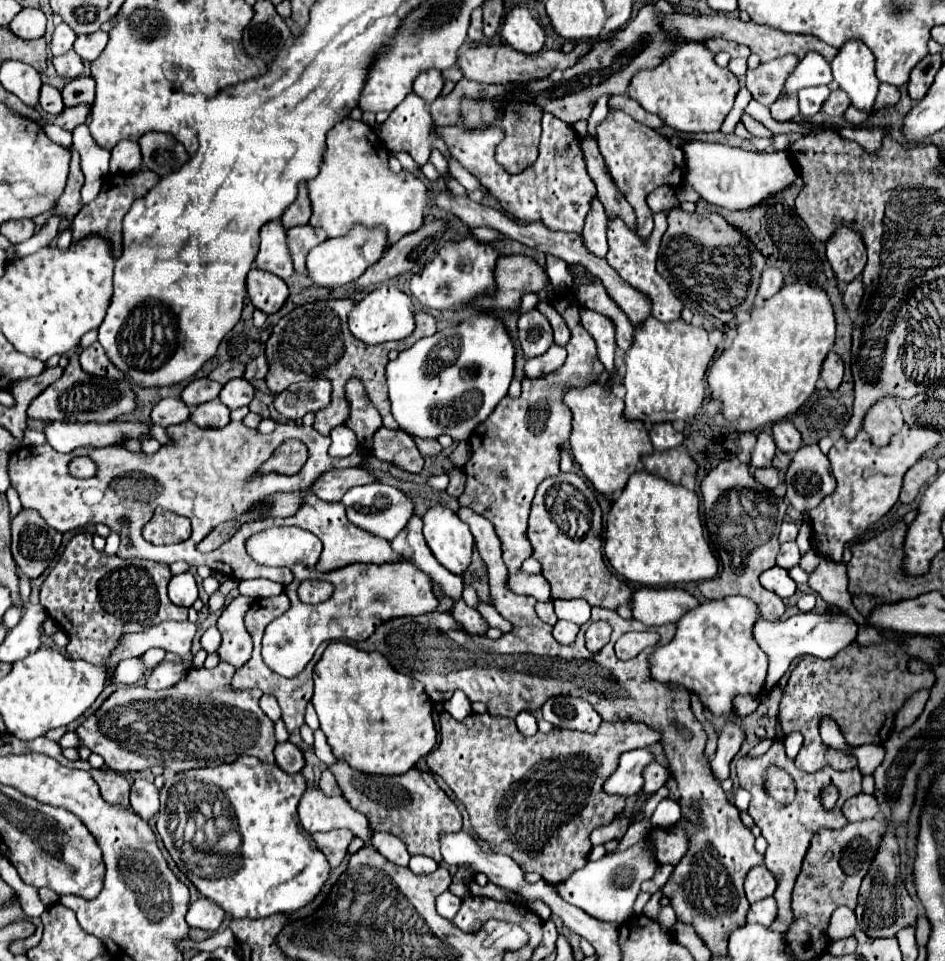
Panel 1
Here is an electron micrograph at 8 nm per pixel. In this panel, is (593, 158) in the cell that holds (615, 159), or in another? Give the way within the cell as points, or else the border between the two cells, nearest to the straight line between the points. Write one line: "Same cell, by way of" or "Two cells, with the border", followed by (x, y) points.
Two cells, with the border (596, 139), (601, 156), (603, 156), (604, 163), (615, 186), (619, 189), (619, 192), (623, 193), (623, 196), (631, 204), (634, 211)

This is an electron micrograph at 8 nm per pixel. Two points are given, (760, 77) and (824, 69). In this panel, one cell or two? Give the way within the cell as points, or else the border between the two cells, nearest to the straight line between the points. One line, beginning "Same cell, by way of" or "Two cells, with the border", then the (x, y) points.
Two cells, with the border (783, 94), (784, 85), (787, 81), (787, 78), (791, 75), (791, 72), (795, 70), (797, 64), (800, 61)

